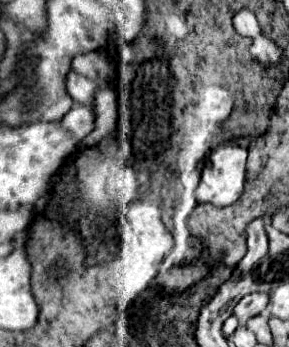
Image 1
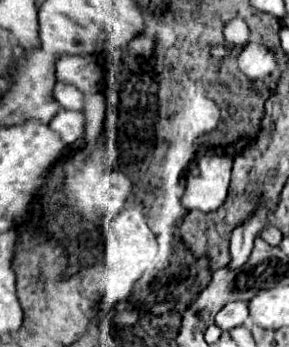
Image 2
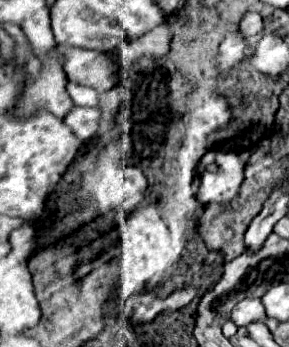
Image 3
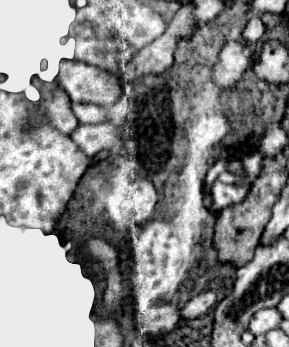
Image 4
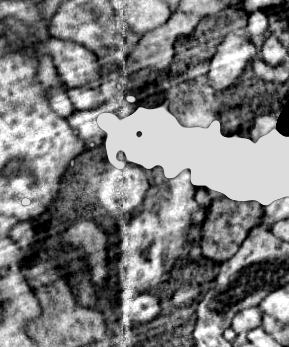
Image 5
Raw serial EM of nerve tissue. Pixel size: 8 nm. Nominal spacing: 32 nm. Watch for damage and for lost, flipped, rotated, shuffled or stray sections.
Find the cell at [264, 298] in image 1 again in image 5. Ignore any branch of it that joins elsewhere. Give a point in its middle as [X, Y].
[250, 317]

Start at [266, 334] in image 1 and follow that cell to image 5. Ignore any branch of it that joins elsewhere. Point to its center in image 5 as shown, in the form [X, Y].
[260, 338]

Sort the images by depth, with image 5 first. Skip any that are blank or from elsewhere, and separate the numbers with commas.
5, 4, 3, 2, 1

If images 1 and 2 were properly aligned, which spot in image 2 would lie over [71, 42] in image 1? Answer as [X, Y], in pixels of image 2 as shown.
[59, 46]

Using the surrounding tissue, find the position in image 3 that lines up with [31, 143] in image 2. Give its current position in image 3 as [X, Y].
[45, 139]

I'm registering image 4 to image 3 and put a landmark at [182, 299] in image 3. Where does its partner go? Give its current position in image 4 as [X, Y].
[199, 308]

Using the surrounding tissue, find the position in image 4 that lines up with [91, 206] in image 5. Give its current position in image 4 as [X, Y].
[102, 221]

